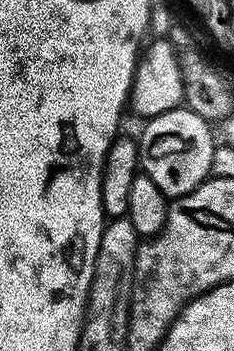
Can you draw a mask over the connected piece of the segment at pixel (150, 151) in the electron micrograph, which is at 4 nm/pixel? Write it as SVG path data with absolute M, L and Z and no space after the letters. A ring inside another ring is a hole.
M187 109L167 111L154 116L143 124L144 132L138 135L141 160L160 159L160 168L147 168L146 173L156 181L162 193L169 197L185 195L193 191L199 183L209 178L212 158L216 147L208 132L209 120L198 117L198 113Z

